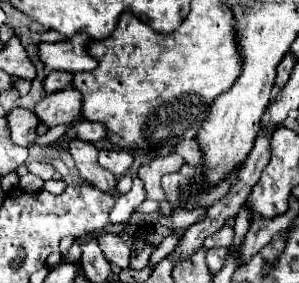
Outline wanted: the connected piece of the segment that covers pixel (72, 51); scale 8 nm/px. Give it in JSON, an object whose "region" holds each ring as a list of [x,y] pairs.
{"region":[[[75,36],[65,42],[41,42],[37,46],[39,60],[47,66],[47,70],[63,70],[63,72],[85,72],[93,70],[97,62],[85,50],[87,36]]]}

